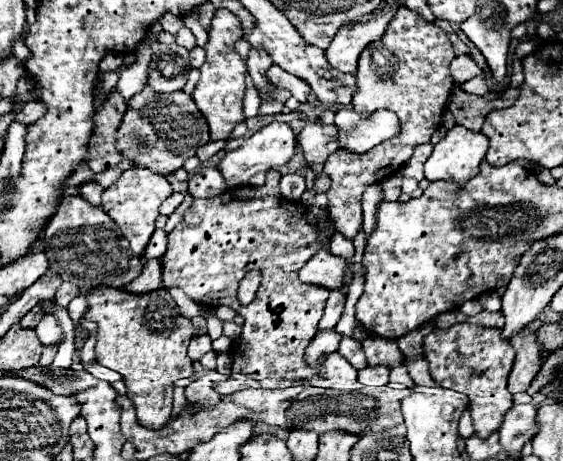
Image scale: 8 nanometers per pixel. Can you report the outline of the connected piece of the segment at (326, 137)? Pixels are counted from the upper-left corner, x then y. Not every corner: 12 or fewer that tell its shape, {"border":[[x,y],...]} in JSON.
{"border":[[322,121],[298,133],[306,163],[318,173],[340,149],[340,131]]}

